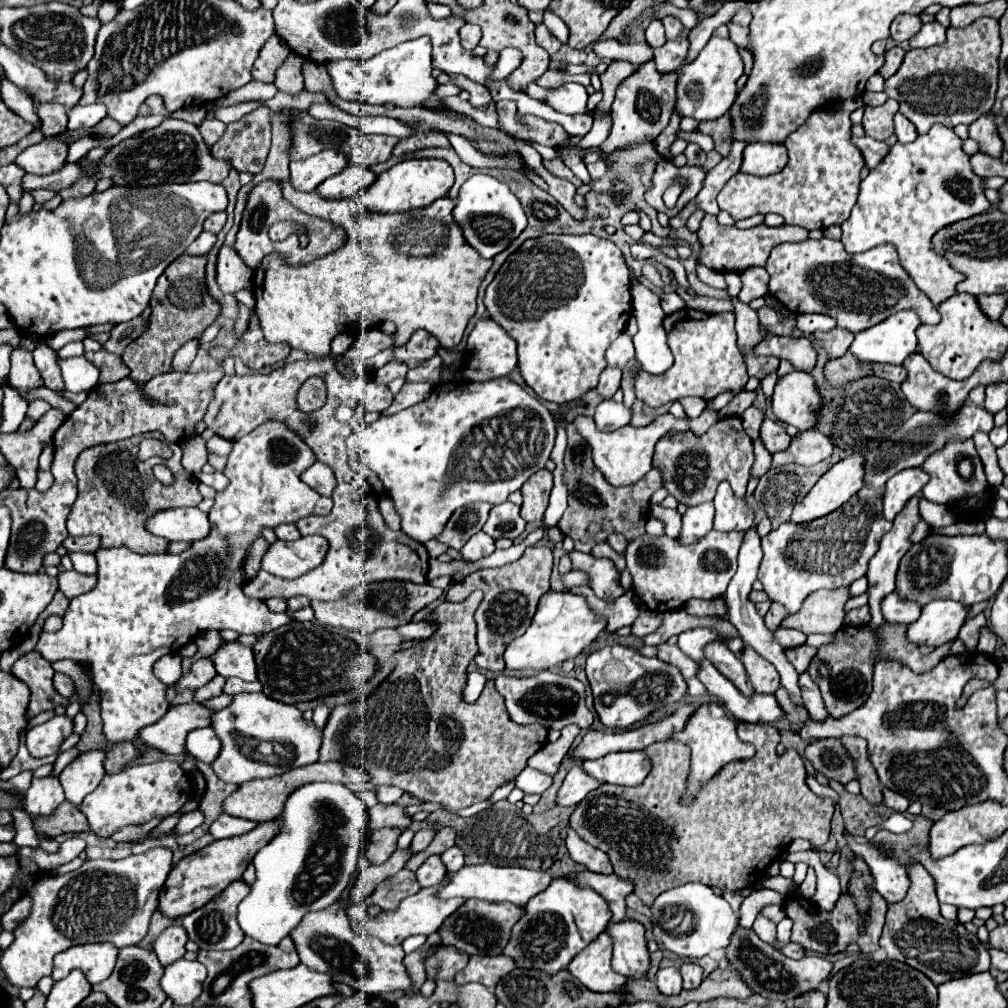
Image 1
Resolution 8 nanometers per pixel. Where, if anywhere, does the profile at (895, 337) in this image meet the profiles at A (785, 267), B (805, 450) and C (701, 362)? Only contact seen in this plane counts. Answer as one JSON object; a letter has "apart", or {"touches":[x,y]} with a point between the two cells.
{"A":{"touches":[890,316]},"B":"apart","C":"apart"}

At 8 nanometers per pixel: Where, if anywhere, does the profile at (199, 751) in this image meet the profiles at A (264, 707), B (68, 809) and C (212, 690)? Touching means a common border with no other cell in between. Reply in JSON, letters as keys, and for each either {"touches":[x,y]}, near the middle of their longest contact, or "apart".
{"A":{"touches":[219,742]},"B":"apart","C":"apart"}

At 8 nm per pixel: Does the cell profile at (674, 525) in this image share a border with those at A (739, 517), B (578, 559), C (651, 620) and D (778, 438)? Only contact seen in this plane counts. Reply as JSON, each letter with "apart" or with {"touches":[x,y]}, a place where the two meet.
{"A":"apart","B":"apart","C":"apart","D":"apart"}

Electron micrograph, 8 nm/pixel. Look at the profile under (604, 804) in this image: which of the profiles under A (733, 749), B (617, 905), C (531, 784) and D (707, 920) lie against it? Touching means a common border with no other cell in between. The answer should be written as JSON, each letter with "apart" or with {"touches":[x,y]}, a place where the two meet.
{"A":{"touches":[719,769]},"B":{"touches":[625,880]},"C":"apart","D":{"touches":[678,886]}}

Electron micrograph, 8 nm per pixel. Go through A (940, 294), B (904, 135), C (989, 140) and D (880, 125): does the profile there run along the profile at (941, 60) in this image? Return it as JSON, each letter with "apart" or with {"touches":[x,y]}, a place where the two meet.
{"A":{"touches":[934,124]},"B":{"touches":[910,121]},"C":{"touches":[979,117]},"D":{"touches":[897,102]}}

